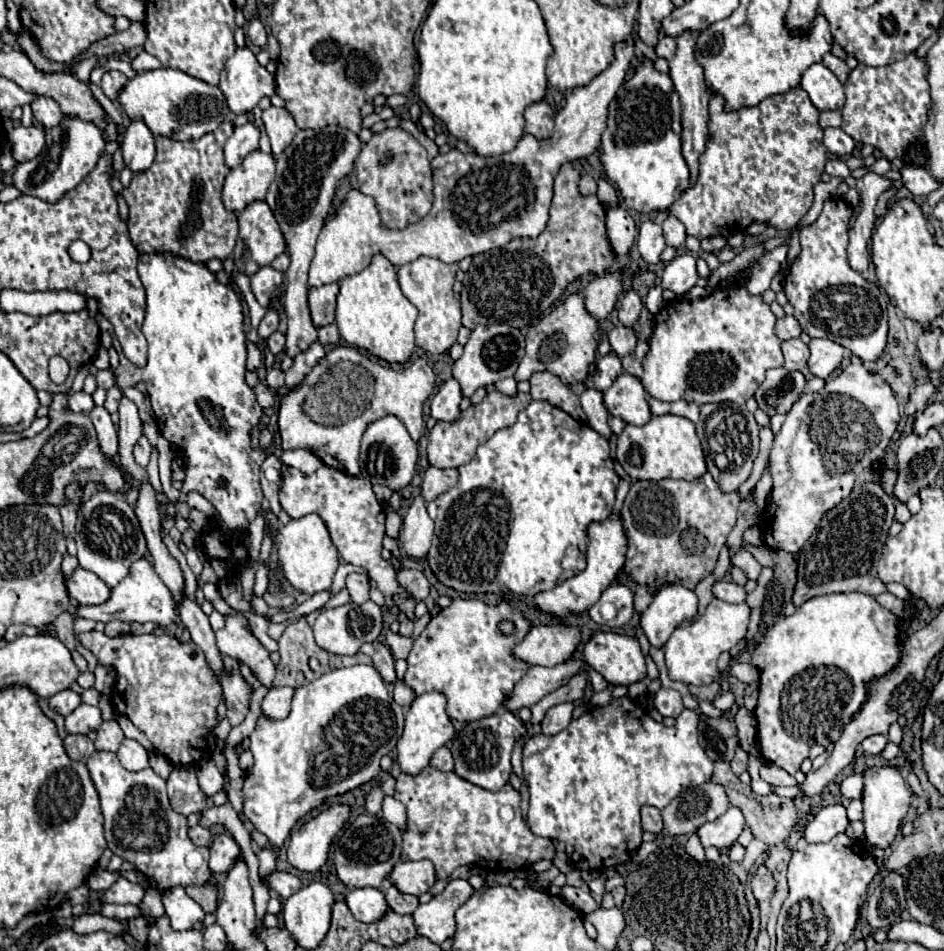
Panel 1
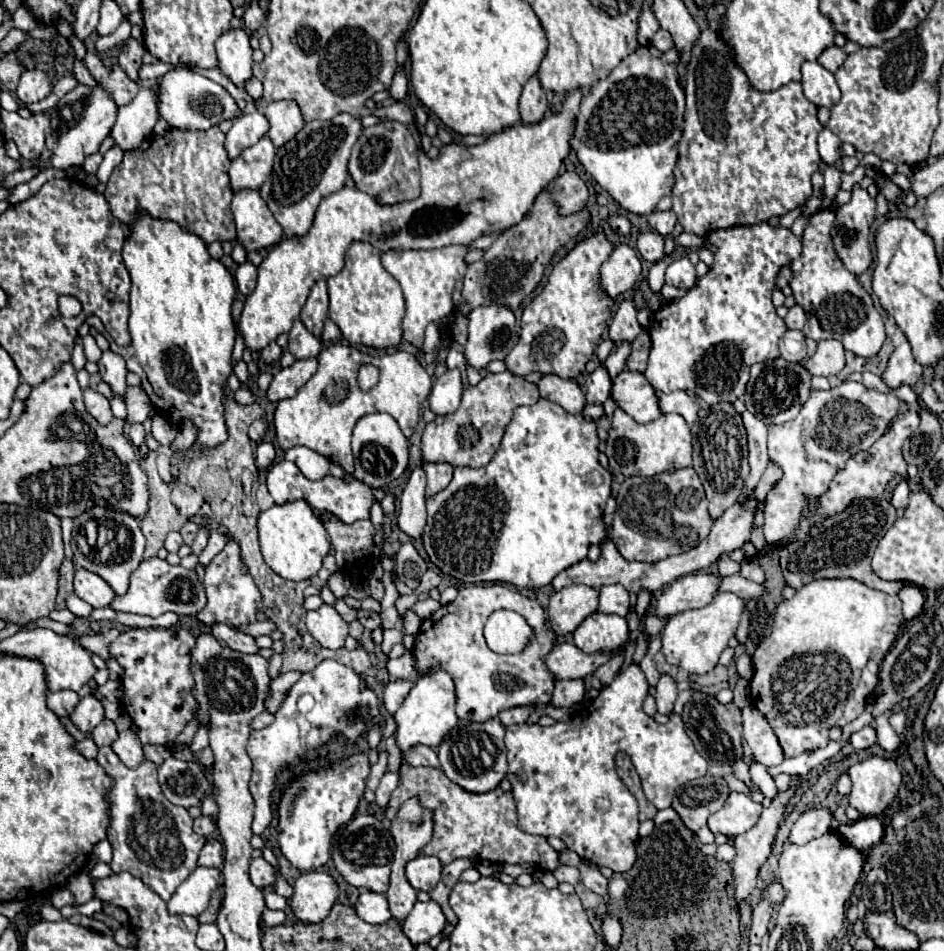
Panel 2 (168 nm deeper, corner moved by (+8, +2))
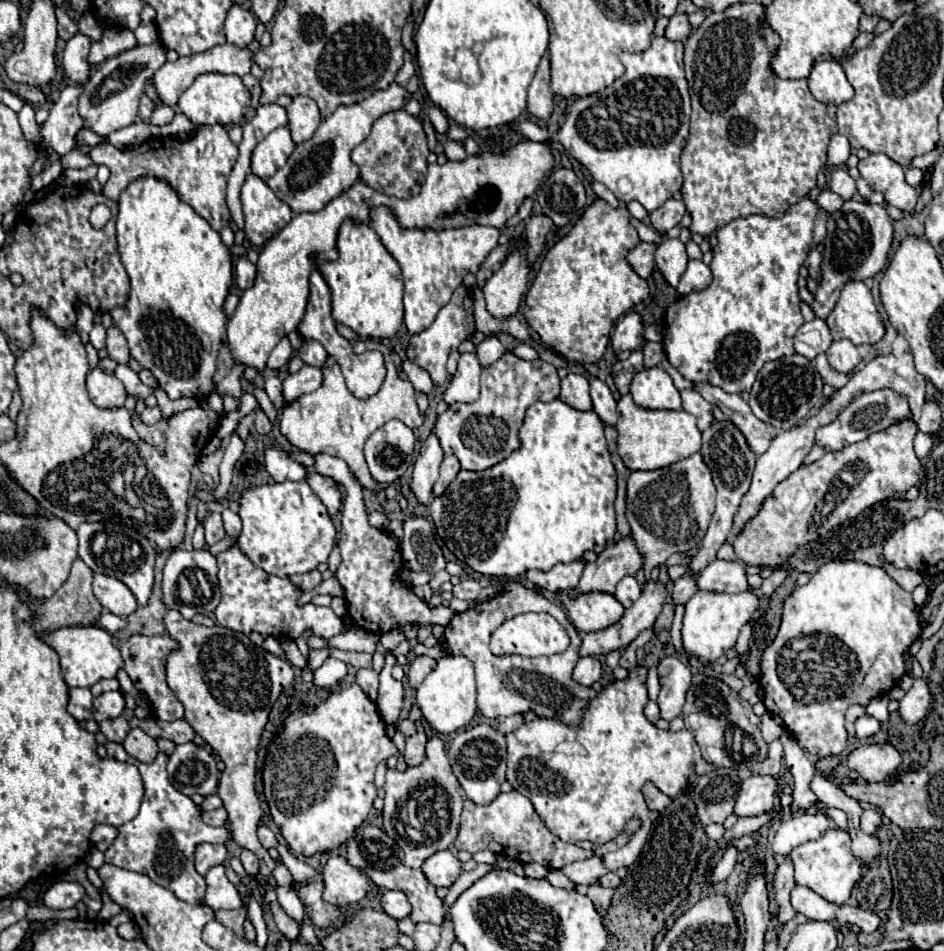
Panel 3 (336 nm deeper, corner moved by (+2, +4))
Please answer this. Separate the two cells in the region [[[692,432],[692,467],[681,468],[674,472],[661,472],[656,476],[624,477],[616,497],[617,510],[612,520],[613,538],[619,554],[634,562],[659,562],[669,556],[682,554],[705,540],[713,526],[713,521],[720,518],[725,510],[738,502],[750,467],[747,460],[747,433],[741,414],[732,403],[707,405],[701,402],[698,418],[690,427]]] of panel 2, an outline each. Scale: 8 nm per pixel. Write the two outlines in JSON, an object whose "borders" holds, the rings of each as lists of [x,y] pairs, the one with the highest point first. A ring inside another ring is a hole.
{"borders":[[[[701,402],[698,418],[690,427],[692,432],[692,468],[697,471],[708,500],[711,519],[720,518],[725,510],[738,502],[750,467],[747,460],[747,433],[741,414],[732,403],[707,405]]],[[[692,467],[650,477],[624,477],[618,492],[612,542],[625,560],[652,563],[682,554],[705,540],[713,526],[703,483]]]]}

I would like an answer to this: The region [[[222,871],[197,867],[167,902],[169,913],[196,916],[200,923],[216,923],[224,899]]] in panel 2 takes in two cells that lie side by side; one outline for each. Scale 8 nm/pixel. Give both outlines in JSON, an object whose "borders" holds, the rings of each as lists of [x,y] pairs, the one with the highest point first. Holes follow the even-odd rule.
{"borders":[[[[197,867],[167,902],[169,913],[199,916],[207,910],[213,893],[222,882],[218,868]]],[[[219,887],[216,892],[213,893],[213,897],[210,900],[207,910],[205,910],[198,918],[200,923],[213,924],[216,923],[219,911],[222,905],[222,899],[224,899],[223,888]]]]}

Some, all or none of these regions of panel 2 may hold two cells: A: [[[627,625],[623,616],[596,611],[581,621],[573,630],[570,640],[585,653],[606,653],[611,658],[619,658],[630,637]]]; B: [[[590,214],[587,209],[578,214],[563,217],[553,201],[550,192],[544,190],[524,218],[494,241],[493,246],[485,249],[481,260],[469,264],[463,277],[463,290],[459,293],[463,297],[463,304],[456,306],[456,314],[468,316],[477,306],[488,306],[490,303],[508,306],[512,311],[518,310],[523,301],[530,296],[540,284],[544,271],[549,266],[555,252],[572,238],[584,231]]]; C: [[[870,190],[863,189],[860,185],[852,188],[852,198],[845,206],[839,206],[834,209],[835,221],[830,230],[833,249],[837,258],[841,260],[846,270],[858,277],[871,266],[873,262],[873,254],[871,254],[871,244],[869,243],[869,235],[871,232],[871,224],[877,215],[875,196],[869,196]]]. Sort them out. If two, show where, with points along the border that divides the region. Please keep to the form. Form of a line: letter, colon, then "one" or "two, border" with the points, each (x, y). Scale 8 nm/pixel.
A: one
B: one
C: one

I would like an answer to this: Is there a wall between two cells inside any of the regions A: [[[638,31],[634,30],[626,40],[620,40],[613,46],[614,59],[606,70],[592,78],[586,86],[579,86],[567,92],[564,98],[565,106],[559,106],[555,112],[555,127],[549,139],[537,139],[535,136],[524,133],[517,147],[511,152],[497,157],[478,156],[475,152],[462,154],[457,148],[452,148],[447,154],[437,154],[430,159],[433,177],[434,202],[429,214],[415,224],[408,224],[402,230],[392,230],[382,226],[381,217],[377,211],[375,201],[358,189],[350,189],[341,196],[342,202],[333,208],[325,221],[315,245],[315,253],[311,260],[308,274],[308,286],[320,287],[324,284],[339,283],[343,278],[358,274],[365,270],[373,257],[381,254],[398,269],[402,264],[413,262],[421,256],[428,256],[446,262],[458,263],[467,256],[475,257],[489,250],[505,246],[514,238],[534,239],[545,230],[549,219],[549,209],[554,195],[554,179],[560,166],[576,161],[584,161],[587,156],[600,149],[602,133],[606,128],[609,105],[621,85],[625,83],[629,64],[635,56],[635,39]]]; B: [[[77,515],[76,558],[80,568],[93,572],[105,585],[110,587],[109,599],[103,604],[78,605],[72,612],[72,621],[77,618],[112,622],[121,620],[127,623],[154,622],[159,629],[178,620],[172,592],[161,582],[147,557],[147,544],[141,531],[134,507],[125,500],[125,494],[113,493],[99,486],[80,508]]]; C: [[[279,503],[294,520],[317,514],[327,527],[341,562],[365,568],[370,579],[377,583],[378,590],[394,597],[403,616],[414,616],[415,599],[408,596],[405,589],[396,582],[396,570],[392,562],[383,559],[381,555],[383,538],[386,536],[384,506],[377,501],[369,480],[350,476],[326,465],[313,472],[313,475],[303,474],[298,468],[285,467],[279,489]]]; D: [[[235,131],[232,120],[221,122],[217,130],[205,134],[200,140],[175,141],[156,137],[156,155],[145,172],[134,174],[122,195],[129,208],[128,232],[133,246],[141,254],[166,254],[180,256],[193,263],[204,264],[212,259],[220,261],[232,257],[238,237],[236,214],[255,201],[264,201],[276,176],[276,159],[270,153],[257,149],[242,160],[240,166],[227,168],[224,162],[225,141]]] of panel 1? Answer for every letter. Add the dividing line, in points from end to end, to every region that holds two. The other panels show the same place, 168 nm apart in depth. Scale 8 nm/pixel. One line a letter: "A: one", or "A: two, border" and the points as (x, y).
A: one
B: two, border (146, 556), (137, 559), (128, 568), (128, 572), (110, 588)
C: one
D: two, border (230, 169), (223, 180), (221, 203), (228, 211), (232, 211), (235, 214)

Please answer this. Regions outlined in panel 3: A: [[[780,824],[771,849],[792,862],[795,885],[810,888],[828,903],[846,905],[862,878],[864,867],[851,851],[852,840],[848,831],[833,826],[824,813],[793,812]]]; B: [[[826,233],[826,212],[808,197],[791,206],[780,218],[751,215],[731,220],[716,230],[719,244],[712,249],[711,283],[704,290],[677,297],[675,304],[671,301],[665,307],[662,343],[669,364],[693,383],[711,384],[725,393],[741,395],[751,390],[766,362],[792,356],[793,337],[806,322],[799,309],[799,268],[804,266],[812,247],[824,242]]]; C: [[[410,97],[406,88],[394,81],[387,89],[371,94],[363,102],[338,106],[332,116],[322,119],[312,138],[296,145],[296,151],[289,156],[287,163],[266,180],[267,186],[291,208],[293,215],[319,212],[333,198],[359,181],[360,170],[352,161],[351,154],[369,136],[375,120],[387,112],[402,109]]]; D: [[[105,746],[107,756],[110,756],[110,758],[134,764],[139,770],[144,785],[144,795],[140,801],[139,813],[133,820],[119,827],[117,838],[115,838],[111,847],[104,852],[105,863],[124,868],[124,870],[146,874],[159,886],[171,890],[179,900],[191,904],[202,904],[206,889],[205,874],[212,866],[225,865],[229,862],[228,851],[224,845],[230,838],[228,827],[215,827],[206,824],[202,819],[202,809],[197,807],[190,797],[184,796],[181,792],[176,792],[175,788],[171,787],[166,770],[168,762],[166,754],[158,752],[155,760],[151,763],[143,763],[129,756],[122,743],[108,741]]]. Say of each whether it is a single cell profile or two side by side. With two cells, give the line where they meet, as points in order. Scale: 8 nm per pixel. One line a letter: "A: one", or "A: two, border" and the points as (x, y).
A: two, border (832, 827), (817, 839), (811, 839), (797, 845), (787, 857)
B: one
C: one
D: two, border (223, 844), (204, 842), (195, 849), (194, 867), (203, 877)

